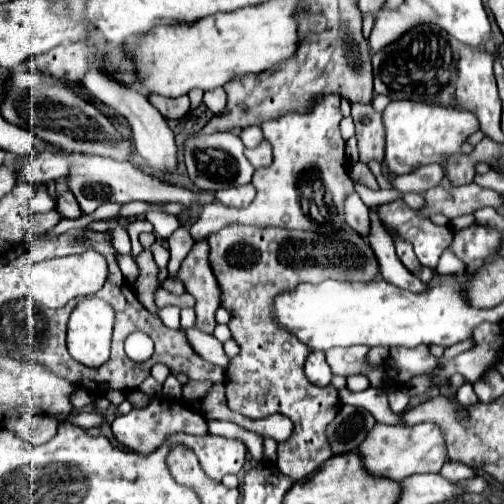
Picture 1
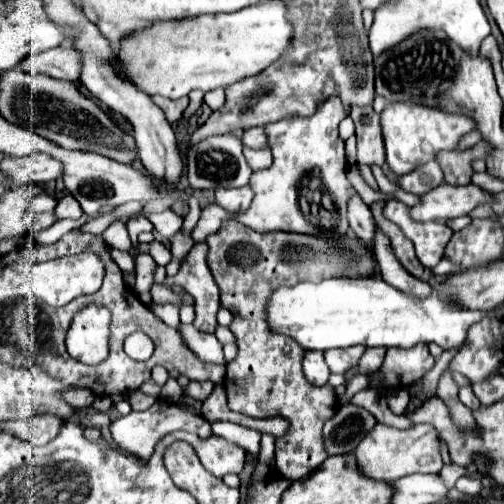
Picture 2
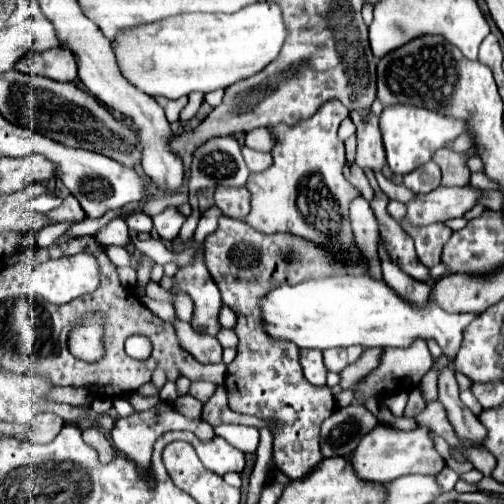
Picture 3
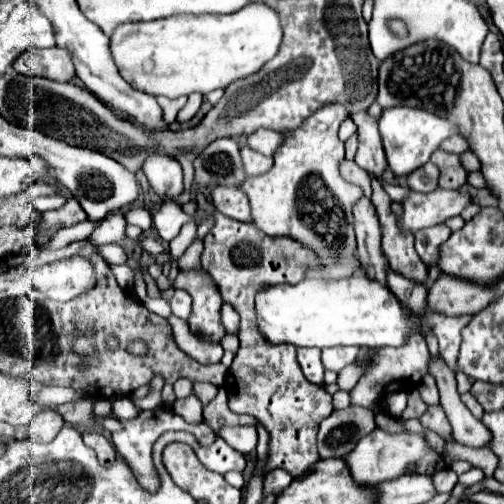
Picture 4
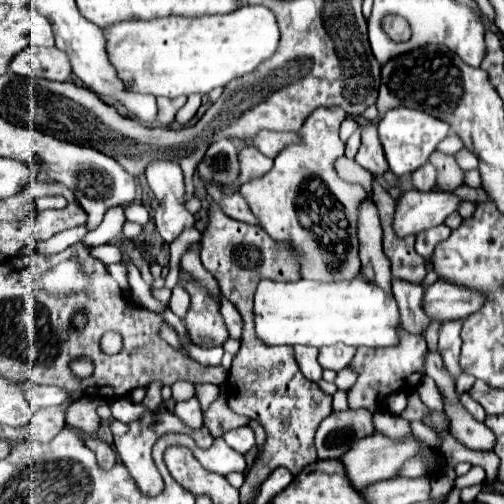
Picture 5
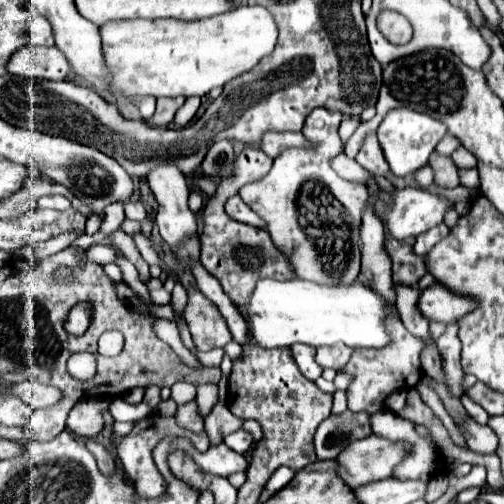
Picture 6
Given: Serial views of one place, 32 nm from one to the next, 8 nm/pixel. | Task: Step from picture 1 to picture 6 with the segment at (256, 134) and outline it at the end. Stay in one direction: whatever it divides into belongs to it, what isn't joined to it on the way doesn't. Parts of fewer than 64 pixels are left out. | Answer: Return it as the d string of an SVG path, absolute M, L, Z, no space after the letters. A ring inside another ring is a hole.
M266 132L264 136L262 136L262 140L260 140L260 150L266 154L266 156L270 156L270 158L276 158L282 150L286 150L286 148L292 148L292 146L296 146L296 148L306 148L306 138L300 134L300 132Z

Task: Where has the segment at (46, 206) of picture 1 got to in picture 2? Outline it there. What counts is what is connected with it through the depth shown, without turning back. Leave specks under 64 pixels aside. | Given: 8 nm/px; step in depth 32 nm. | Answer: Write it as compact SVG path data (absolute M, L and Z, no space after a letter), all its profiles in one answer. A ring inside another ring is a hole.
M40 192L40 194L36 194L36 196L30 200L30 208L32 208L34 212L50 212L50 210L56 208L56 204L58 204L58 200L52 198L52 196L46 194L46 192Z

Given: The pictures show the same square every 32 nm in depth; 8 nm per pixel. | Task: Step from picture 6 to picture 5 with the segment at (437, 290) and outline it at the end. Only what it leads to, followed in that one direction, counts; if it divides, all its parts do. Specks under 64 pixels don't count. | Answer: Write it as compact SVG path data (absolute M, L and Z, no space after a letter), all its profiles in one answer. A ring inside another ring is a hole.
M438 278L432 286L426 288L424 312L430 318L440 318L440 320L466 318L478 312L478 308L482 308L486 300L488 298L484 294L472 288L464 288L460 284Z

